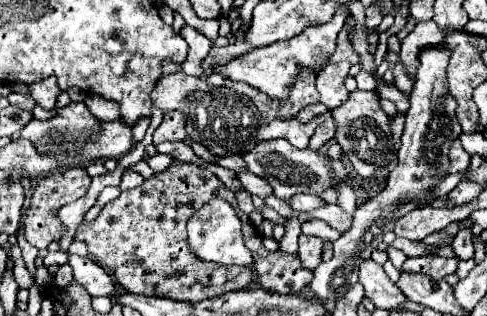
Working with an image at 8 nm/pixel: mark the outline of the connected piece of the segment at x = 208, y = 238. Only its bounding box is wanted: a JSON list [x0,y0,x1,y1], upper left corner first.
[188,198,252,266]

